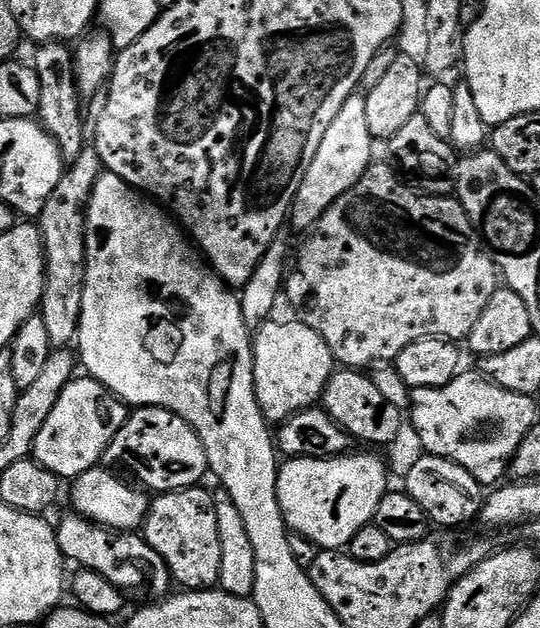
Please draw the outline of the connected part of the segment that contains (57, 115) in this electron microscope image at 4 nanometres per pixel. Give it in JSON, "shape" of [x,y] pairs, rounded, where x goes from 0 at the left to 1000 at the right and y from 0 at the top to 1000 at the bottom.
{"shape":[[[85,67],[67,75],[57,104],[61,113],[72,121],[72,172],[67,186],[76,201],[102,223],[102,229],[113,244],[115,258],[126,261],[139,256],[148,245],[161,237],[161,201],[150,196],[150,175],[146,172],[152,158],[143,146],[143,123],[135,108],[137,81],[117,67]]]}

